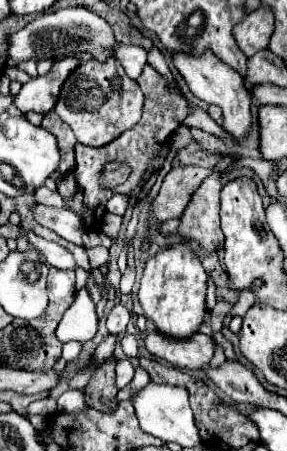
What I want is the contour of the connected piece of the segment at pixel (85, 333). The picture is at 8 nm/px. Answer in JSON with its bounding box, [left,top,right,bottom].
[57,288,97,342]

